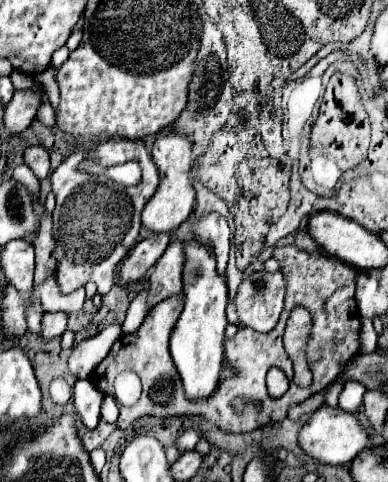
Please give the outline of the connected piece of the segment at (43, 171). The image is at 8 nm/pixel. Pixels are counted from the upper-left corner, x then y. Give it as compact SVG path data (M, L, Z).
M28 146L24 150L24 164L34 172L36 178L46 178L50 172L50 156L44 146Z

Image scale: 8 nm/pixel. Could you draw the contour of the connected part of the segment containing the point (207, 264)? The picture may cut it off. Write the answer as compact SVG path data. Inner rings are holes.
M188 242L184 264L184 310L170 334L170 356L184 384L184 394L188 400L202 400L212 396L218 388L222 360L224 360L224 340L226 340L226 304L228 292L224 292L226 280L216 272L216 260L208 254L208 248L198 242Z

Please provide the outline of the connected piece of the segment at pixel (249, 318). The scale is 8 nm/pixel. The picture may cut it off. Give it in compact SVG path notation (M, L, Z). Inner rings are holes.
M248 272L236 292L236 312L242 326L268 332L278 324L286 294L282 272Z

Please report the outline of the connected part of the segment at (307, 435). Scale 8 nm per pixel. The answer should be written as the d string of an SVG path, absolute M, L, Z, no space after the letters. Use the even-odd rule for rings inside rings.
M326 404L312 414L310 422L302 428L298 436L298 442L308 456L324 464L340 464L340 466L350 464L368 446L368 440L370 440L368 432L360 426L354 414L344 412L340 408L328 408Z

